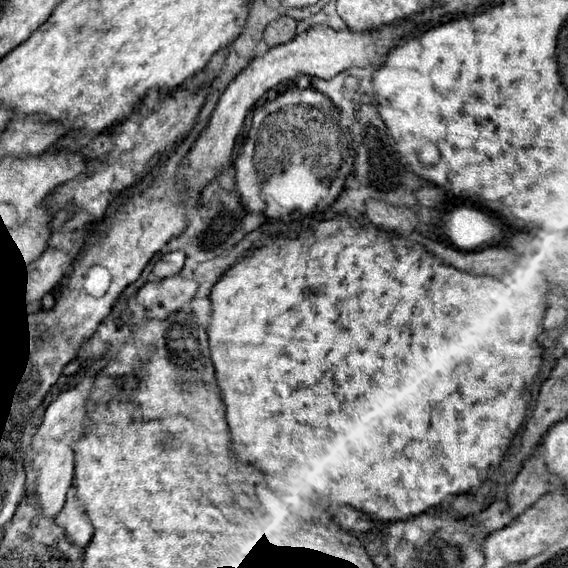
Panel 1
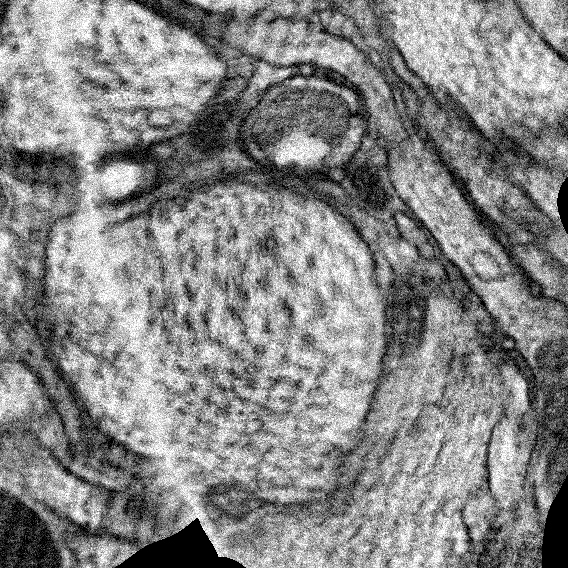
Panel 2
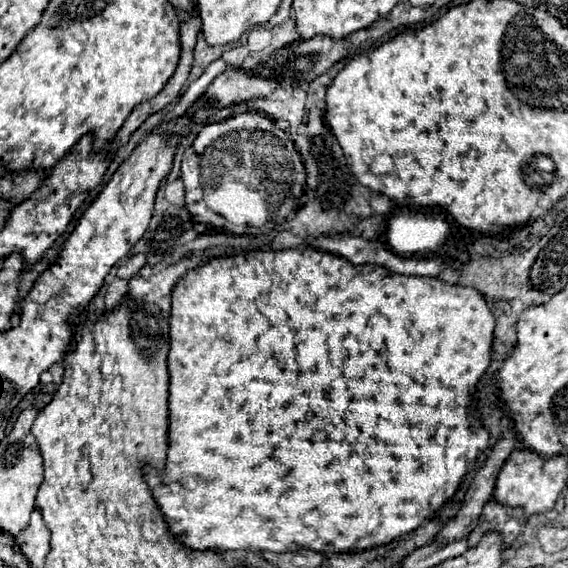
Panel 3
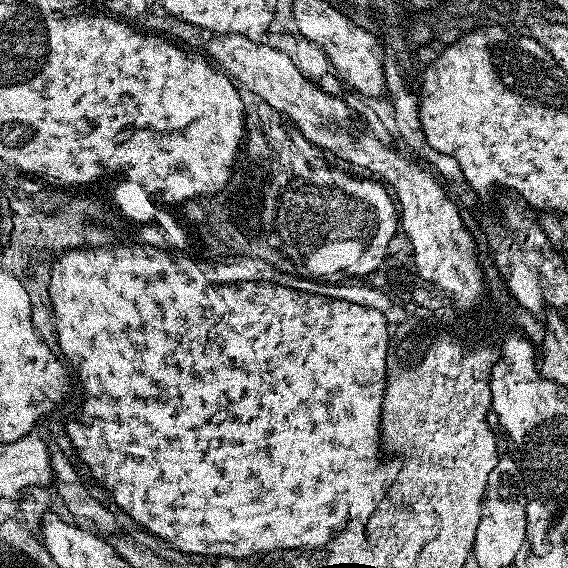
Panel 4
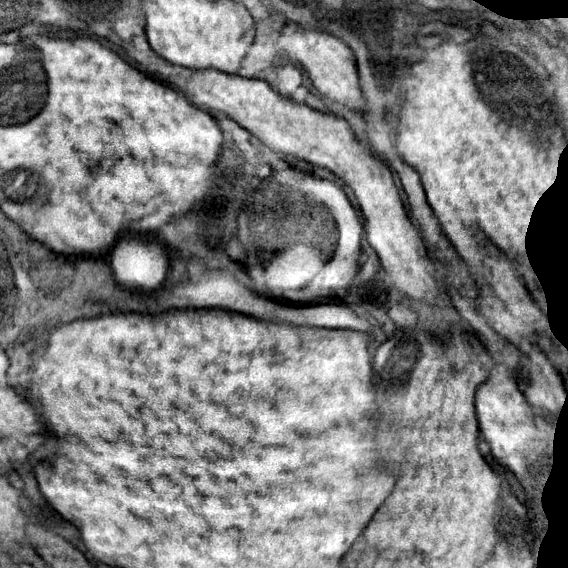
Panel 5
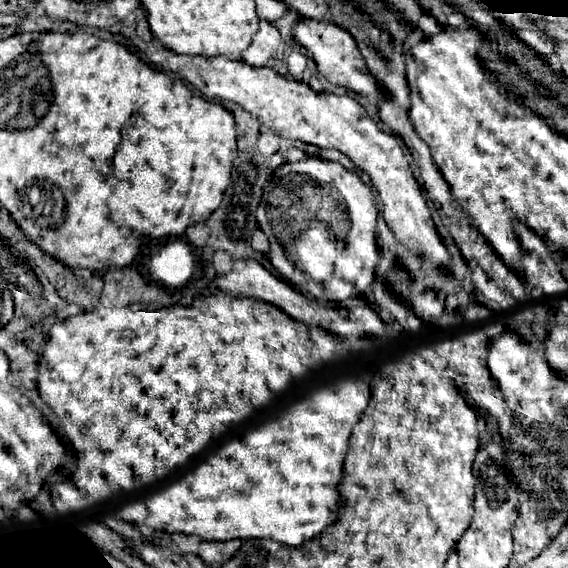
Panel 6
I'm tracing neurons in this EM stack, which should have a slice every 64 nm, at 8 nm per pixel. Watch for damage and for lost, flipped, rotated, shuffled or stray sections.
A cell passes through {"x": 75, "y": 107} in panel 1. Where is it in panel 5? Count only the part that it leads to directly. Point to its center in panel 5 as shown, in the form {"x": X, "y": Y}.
{"x": 477, "y": 117}

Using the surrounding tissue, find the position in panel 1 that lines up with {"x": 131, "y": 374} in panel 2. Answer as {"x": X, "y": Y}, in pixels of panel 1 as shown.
{"x": 448, "y": 414}

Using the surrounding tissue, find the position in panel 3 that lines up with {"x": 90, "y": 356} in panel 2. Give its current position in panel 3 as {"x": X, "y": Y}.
{"x": 456, "y": 431}

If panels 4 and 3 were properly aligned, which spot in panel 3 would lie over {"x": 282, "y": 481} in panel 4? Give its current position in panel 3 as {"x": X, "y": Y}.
{"x": 241, "y": 483}

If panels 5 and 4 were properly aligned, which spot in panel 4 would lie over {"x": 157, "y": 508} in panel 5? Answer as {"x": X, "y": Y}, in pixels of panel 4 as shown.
{"x": 183, "y": 469}

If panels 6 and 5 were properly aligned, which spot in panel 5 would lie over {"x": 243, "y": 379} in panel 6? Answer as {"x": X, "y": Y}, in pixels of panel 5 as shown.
{"x": 246, "y": 404}

